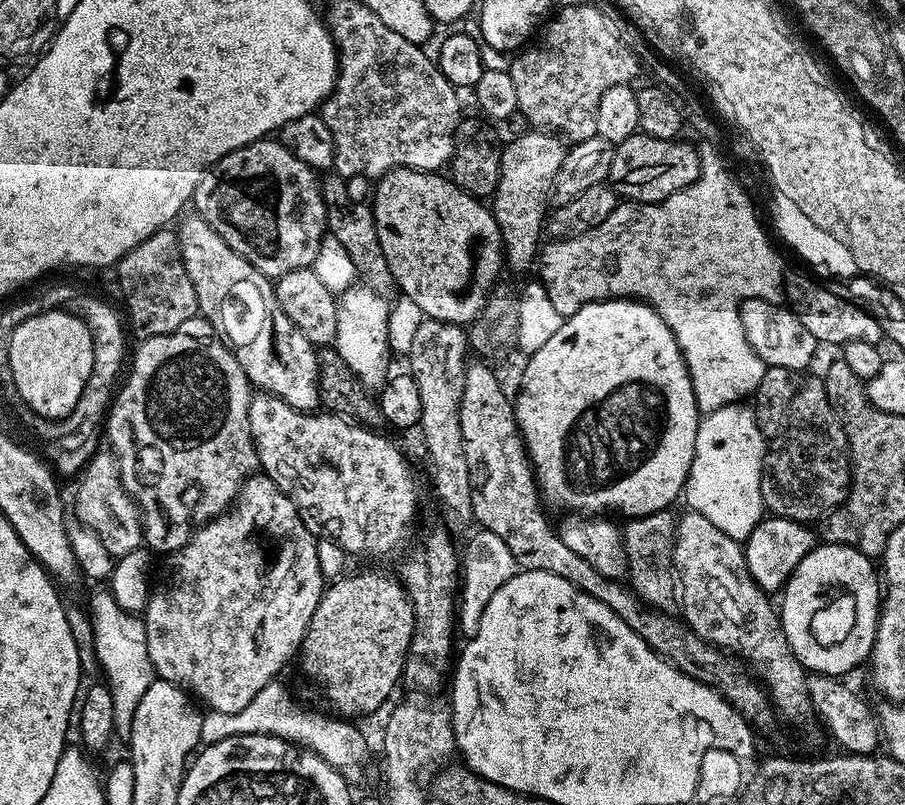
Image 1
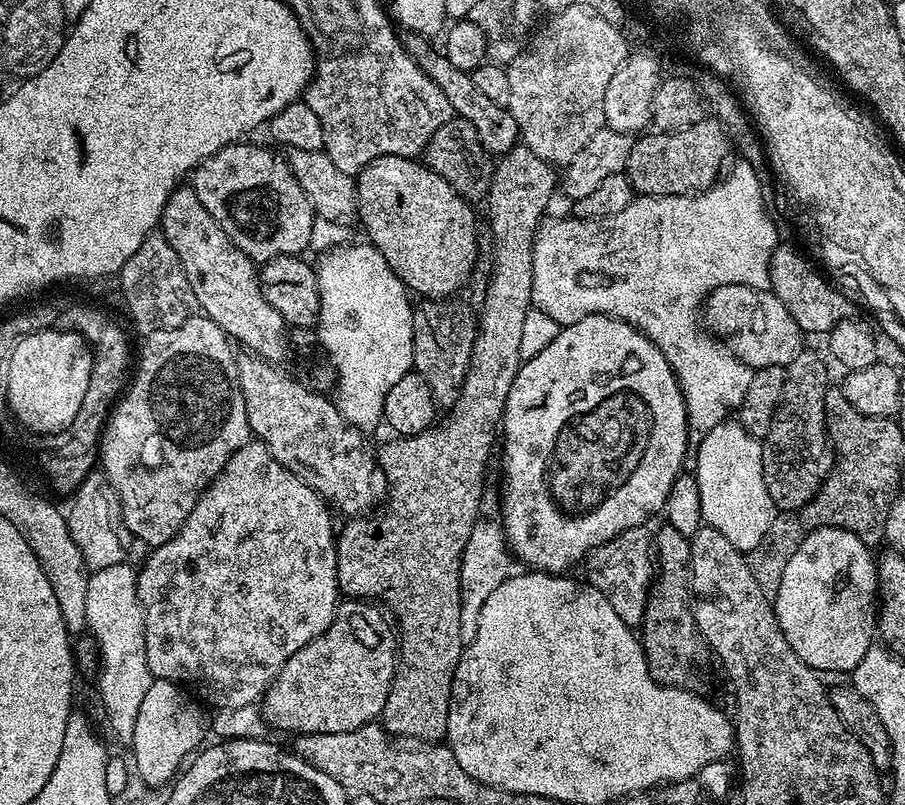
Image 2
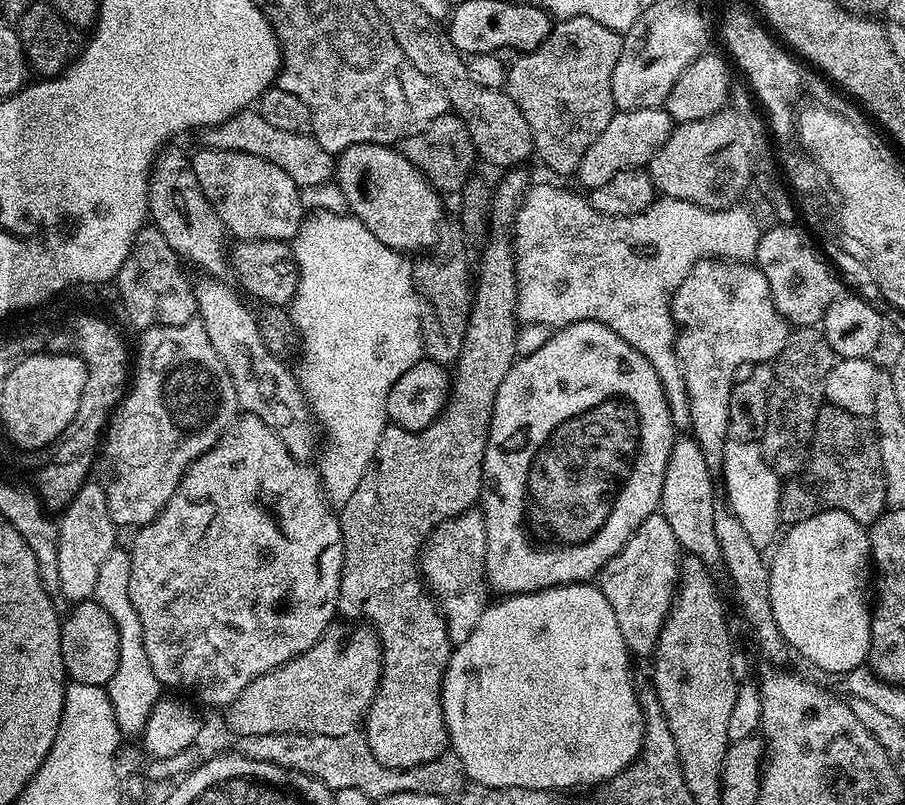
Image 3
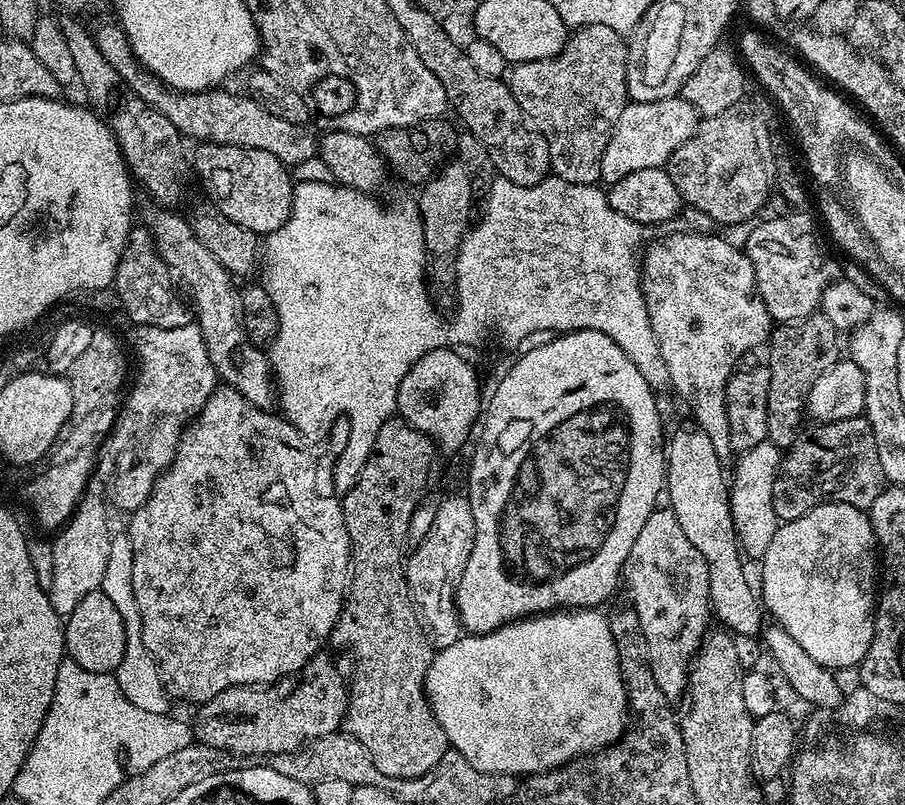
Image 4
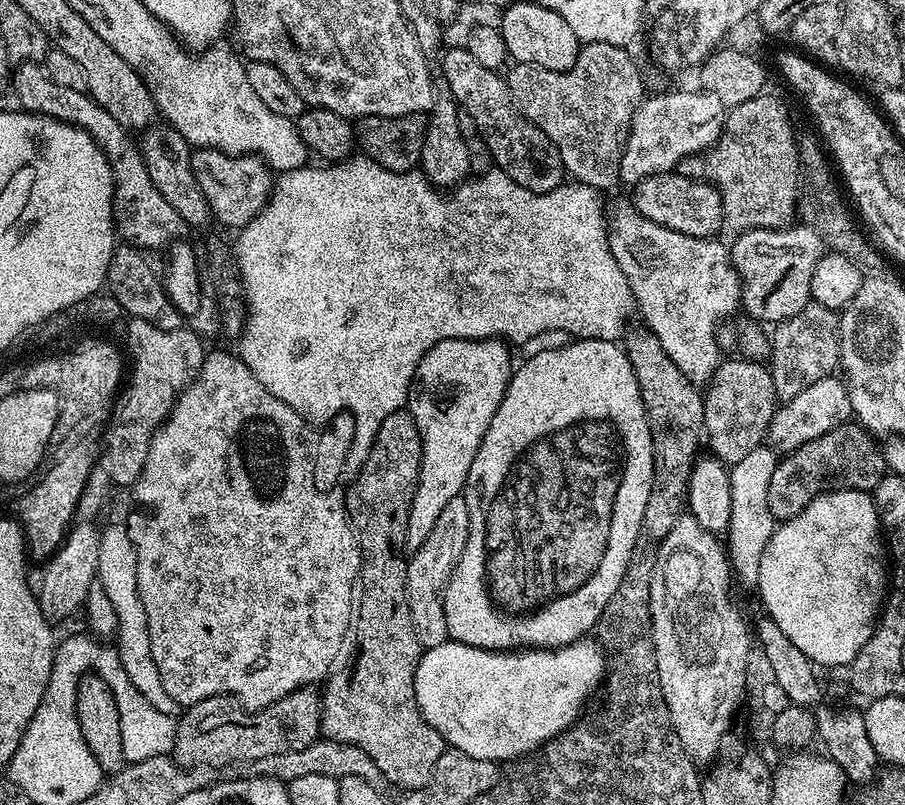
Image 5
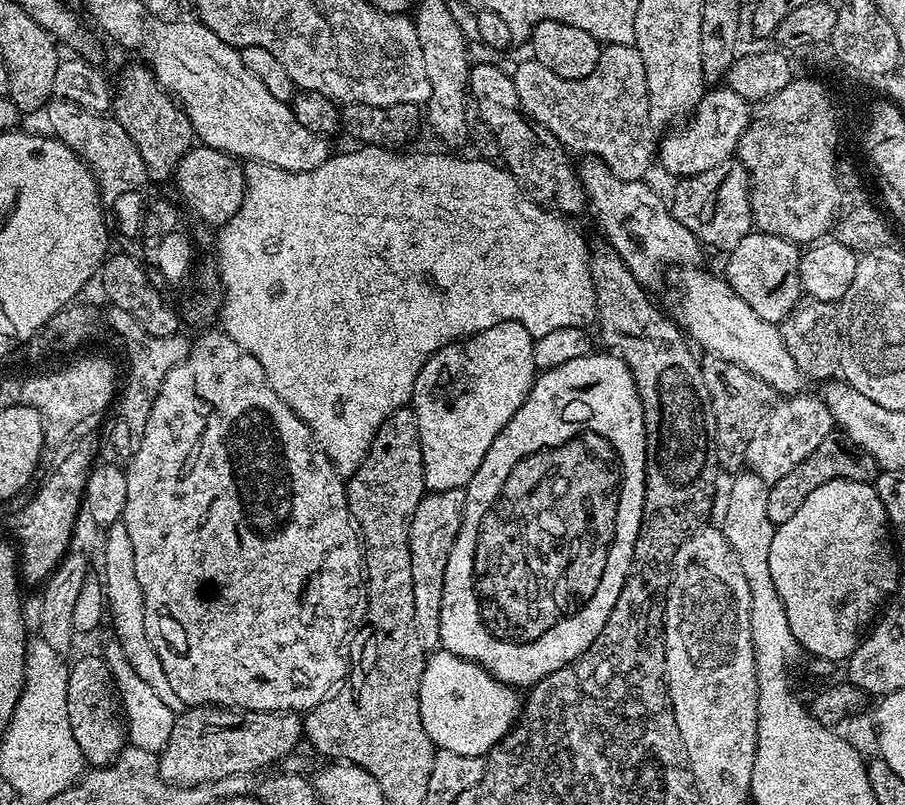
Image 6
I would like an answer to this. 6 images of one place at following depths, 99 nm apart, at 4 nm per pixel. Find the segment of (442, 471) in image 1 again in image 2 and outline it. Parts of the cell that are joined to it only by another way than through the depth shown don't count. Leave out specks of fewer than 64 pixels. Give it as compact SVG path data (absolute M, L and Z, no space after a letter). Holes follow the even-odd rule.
M456 298L421 299L419 303L412 313L412 366L424 379L426 386L430 386L437 405L447 410L458 398L468 373L478 320L473 309Z

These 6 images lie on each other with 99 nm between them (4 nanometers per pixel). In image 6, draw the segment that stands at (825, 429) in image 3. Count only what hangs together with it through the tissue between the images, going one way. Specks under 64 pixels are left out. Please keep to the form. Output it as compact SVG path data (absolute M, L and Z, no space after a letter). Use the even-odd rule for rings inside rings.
M833 434L822 438L821 444L802 458L794 470L782 474L778 479L771 481L768 497L766 498L766 518L770 518L773 526L787 522L798 511L798 506L806 502L806 498L818 486L826 486L826 482L835 480L853 480L854 482L872 482L878 475L878 465L873 456L862 450L853 440L840 434Z

